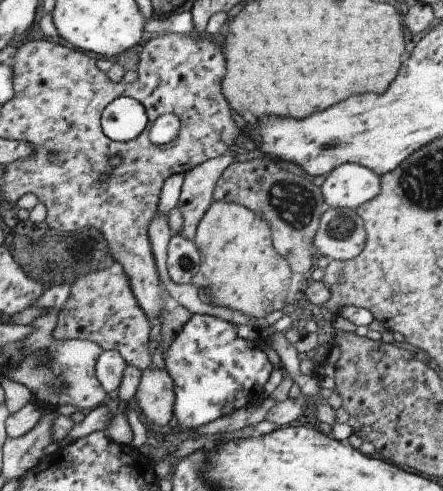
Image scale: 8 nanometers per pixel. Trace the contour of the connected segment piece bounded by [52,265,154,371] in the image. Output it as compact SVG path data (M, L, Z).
M123 267L97 270L82 277L72 288L72 298L61 309L61 318L54 330L54 340L81 339L94 341L103 346L105 351L119 350L129 364L138 366L140 370L148 370L154 366L153 345L150 341L152 320L138 300L132 288L130 276Z

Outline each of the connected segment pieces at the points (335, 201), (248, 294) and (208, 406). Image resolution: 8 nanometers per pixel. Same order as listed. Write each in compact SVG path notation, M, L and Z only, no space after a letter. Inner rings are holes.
M346 163L330 174L321 185L322 200L329 208L355 209L374 200L380 192L380 176L356 163Z
M215 201L197 232L197 245L201 248L204 259L201 271L193 280L195 286L212 292L212 302L217 306L227 306L243 312L250 318L268 318L272 312L286 308L294 284L294 274L290 261L278 250L274 228L266 216L254 212L244 204L229 201Z
M193 314L182 332L170 345L165 354L167 370L175 380L176 389L176 424L178 433L184 436L194 434L224 416L234 414L240 408L247 408L255 403L262 395L266 395L267 384L274 370L279 366L276 358L262 348L262 343L245 338L240 333L240 325L221 320L207 314Z

